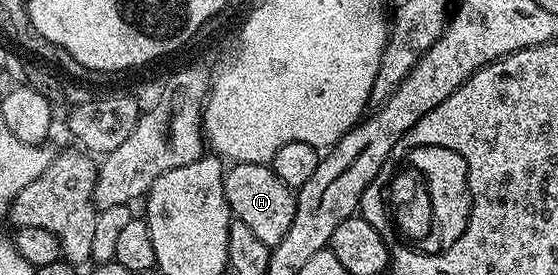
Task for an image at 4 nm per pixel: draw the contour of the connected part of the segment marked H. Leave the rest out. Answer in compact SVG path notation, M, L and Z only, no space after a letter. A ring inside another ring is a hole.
M233 163L224 170L225 194L230 214L236 220L247 223L257 238L263 239L271 247L277 245L287 231L291 231L291 219L295 219L297 198L269 165L255 163Z

